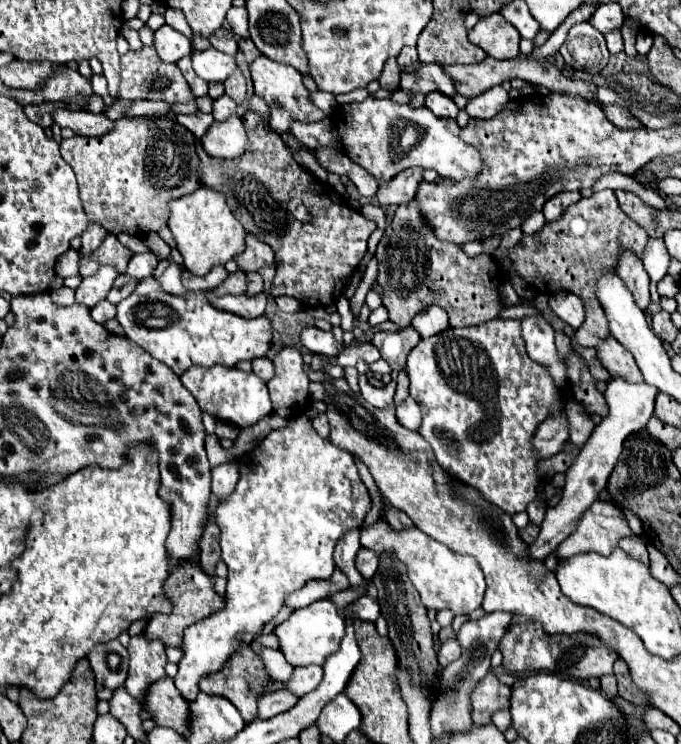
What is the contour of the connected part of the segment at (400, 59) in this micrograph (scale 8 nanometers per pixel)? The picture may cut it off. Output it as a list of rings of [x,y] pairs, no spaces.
[[[405,48],[405,50],[401,50],[401,54],[397,56],[397,64],[399,64],[399,68],[411,66],[415,60],[417,60],[417,48]]]

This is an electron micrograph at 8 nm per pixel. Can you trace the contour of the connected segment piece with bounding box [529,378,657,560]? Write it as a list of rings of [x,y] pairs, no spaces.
[[[621,378],[609,380],[607,390],[605,390],[605,400],[609,404],[609,416],[603,418],[601,424],[593,430],[591,438],[579,450],[573,466],[567,470],[563,496],[561,496],[557,506],[547,508],[547,516],[541,524],[539,536],[533,544],[529,544],[529,558],[545,560],[569,534],[573,534],[573,530],[577,528],[583,512],[597,500],[599,492],[605,490],[607,478],[609,478],[609,474],[613,472],[613,468],[619,460],[625,438],[629,434],[637,432],[637,430],[643,430],[647,420],[653,416],[655,396],[657,396],[657,390],[653,390],[653,386],[649,386],[649,384],[633,386],[633,384],[627,384]]]

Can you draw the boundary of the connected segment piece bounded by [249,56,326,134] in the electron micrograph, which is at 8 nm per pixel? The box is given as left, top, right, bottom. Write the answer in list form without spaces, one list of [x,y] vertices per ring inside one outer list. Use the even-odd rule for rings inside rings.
[[[257,56],[251,64],[251,80],[253,80],[253,88],[255,94],[261,96],[269,108],[271,108],[271,128],[279,134],[287,132],[289,122],[291,120],[299,120],[299,122],[319,122],[325,118],[325,112],[313,106],[309,100],[309,90],[303,86],[301,82],[301,74],[287,64],[277,64],[273,60],[269,60],[267,56]]]

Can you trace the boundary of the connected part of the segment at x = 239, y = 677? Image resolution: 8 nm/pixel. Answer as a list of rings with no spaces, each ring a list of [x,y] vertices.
[[[245,644],[245,646],[241,646],[241,650],[237,654],[233,654],[233,658],[227,662],[227,666],[223,666],[221,672],[201,678],[199,688],[205,694],[215,694],[215,696],[227,698],[239,710],[245,724],[249,724],[249,722],[253,722],[257,718],[257,694],[259,694],[259,698],[263,694],[267,694],[267,684],[269,682],[275,682],[275,680],[267,674],[261,658],[257,654],[253,654],[251,646]]]

